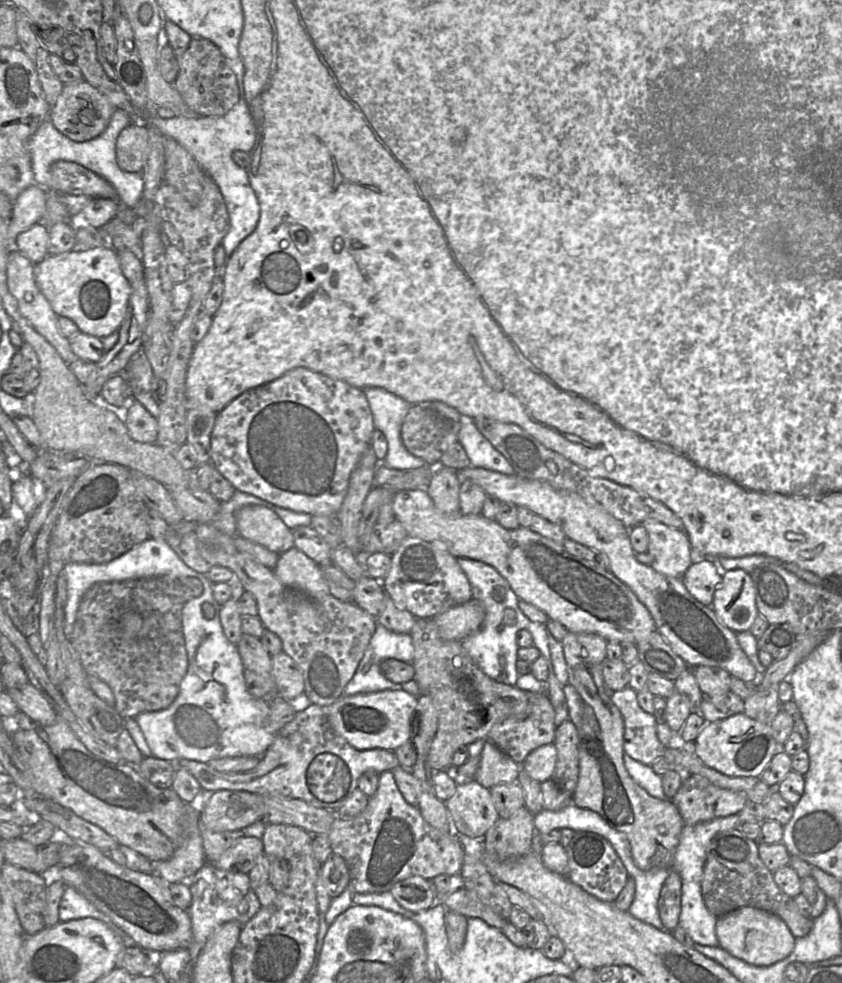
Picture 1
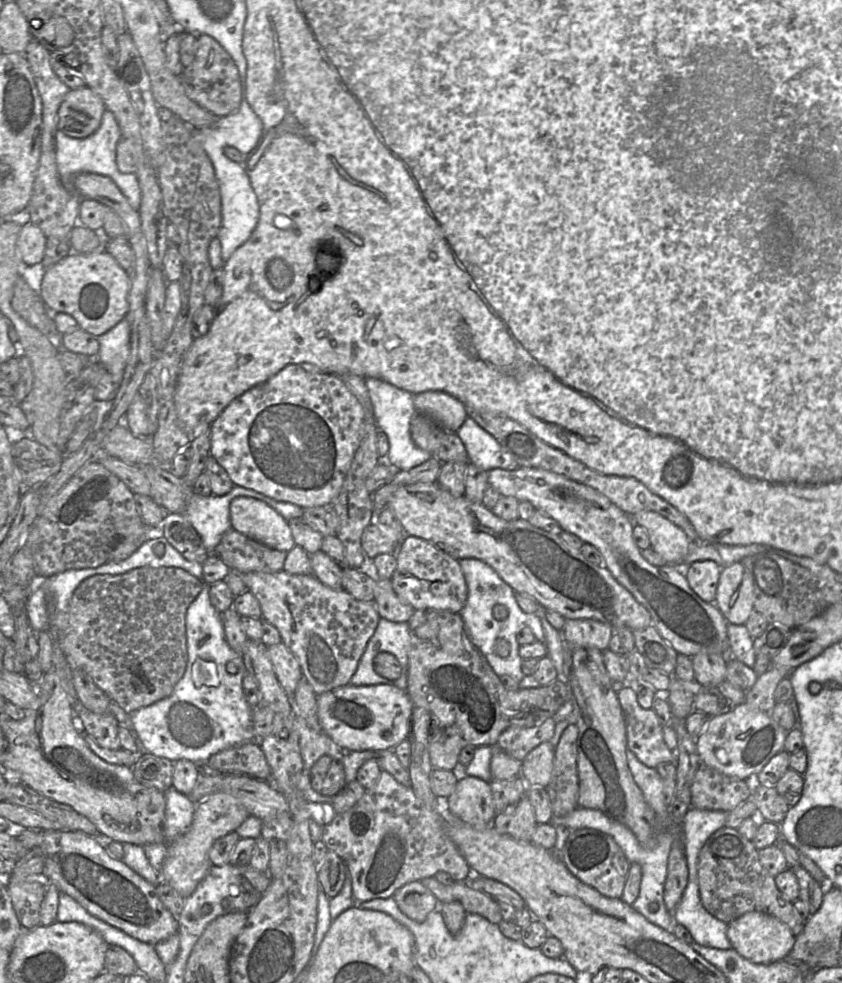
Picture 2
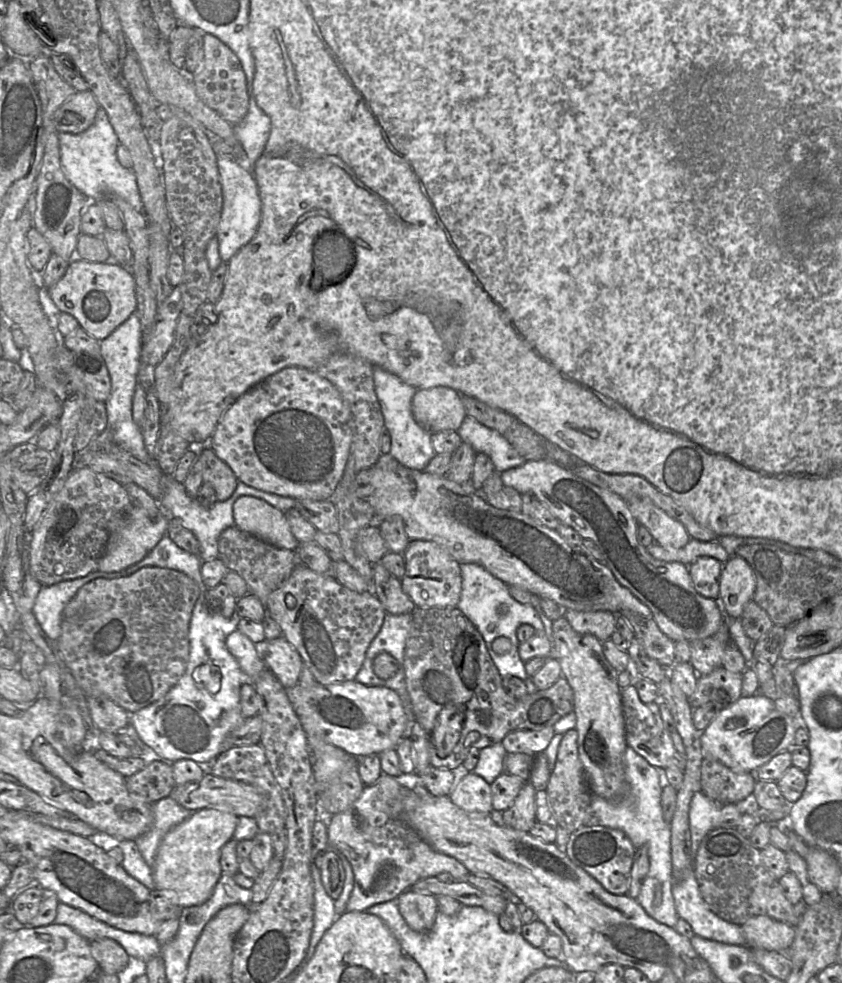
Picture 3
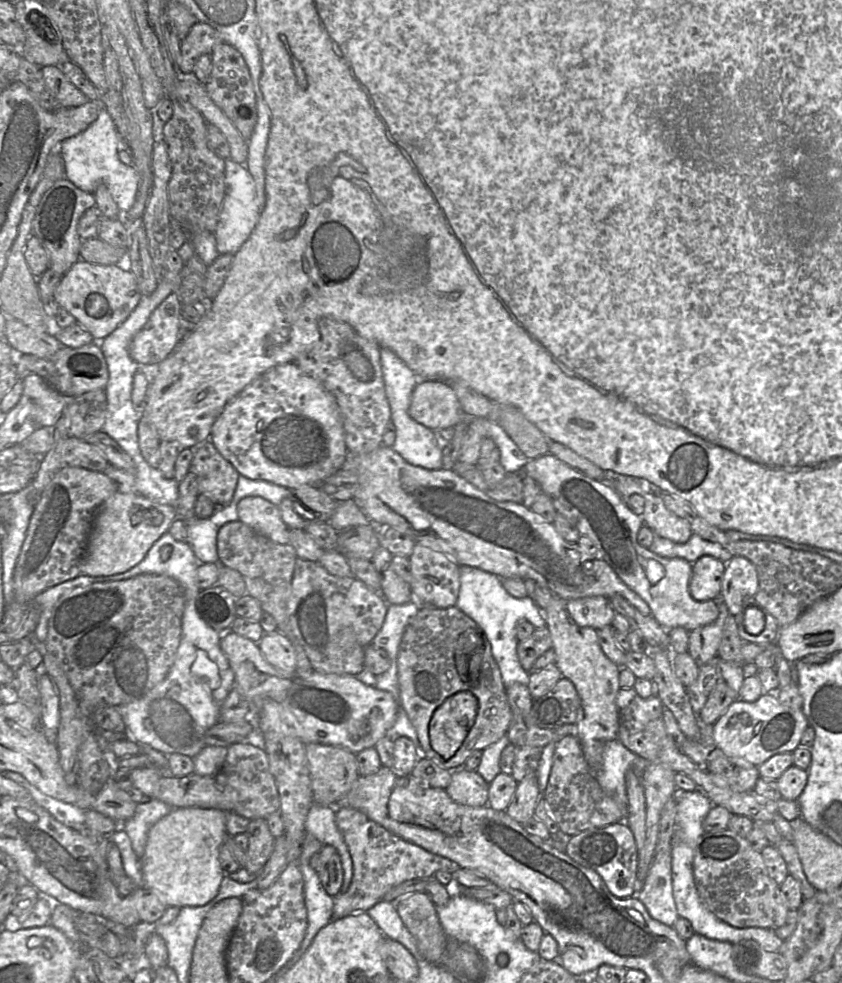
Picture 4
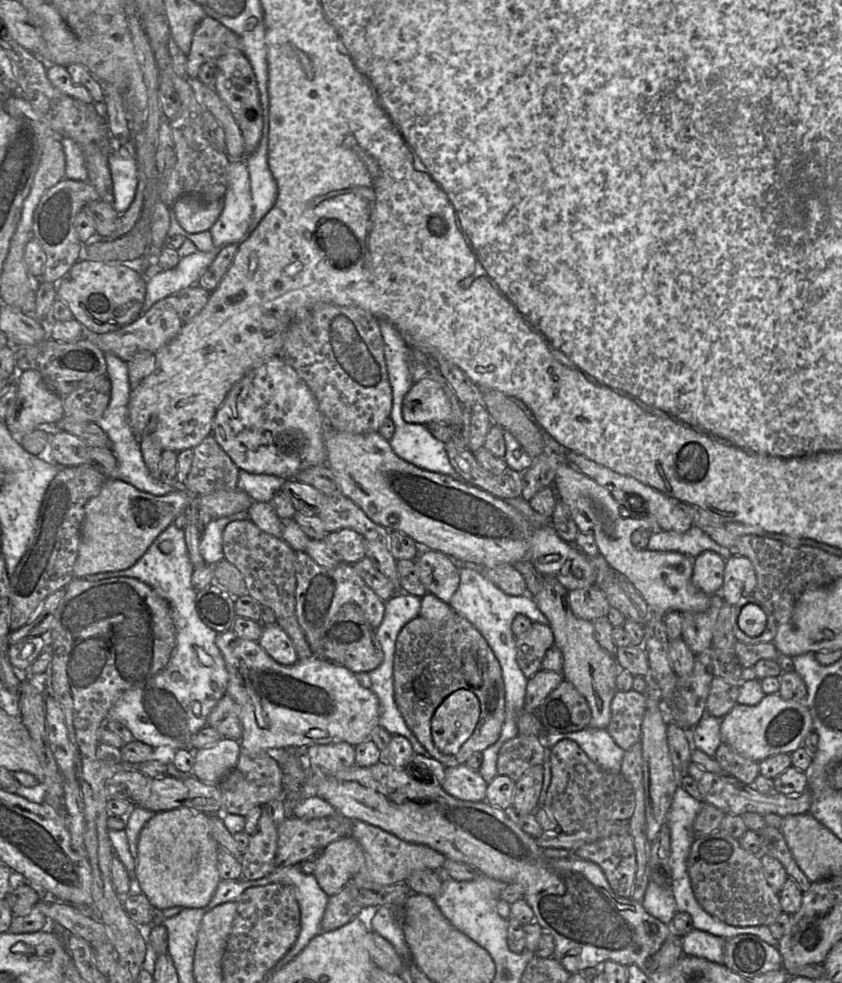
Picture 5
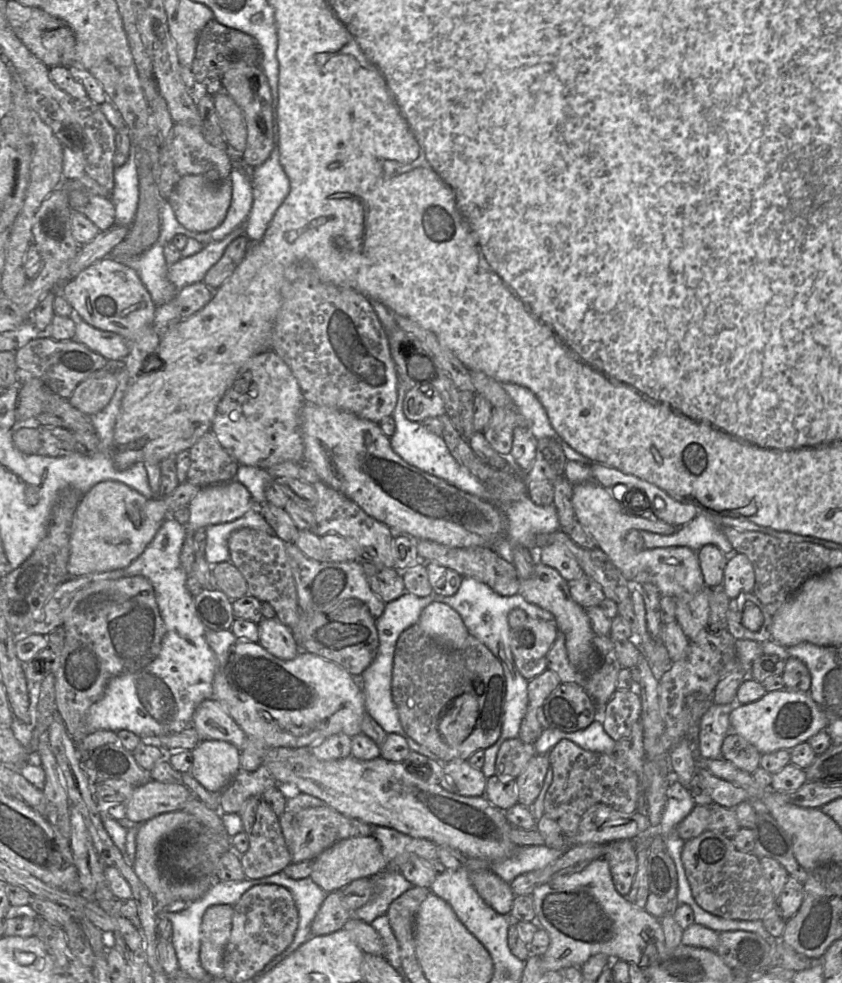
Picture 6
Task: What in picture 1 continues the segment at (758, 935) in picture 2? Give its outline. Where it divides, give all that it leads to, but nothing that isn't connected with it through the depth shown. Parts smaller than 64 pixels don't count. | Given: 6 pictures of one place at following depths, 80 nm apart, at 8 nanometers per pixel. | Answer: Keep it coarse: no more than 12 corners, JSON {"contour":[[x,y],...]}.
{"contour":[[741,907],[717,919],[721,948],[755,966],[788,957],[779,916]]}

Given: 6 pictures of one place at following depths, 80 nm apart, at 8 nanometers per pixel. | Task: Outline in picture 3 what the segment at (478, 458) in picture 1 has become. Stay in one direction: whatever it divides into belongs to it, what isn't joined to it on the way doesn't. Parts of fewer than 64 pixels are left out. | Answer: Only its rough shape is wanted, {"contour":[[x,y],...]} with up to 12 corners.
{"contour":[[466,415],[457,432],[499,473],[526,462],[500,433]]}

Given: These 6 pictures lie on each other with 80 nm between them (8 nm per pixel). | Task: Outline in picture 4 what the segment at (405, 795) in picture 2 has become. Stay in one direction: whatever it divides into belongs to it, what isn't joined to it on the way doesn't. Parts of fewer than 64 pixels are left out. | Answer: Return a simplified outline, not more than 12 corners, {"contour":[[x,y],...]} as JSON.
{"contour":[[335,808],[352,857],[333,919],[367,912],[405,881],[456,862],[356,808]]}

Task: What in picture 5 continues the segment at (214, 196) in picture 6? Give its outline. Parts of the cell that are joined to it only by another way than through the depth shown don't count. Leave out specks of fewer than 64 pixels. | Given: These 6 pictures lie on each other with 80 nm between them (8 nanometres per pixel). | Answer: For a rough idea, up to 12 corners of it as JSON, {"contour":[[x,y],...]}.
{"contour":[[189,194],[172,210],[189,233],[210,230],[223,200],[204,203]]}

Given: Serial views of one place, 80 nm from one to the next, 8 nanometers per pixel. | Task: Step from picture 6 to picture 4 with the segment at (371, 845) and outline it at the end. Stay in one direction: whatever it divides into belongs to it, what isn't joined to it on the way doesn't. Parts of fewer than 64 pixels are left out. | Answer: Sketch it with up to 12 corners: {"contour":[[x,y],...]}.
{"contour":[[323,845],[317,871],[326,892],[341,892],[343,868],[337,850]]}

